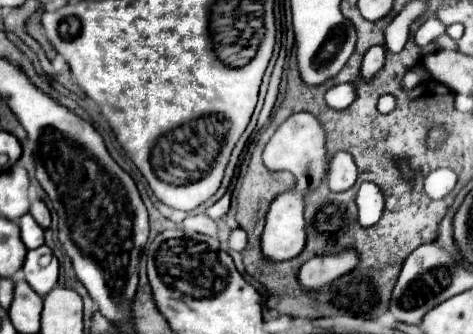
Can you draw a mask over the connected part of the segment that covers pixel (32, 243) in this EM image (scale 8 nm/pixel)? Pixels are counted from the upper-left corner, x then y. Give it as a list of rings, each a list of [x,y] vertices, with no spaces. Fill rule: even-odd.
[[[24,214],[18,220],[20,232],[22,232],[22,242],[26,248],[38,248],[44,244],[44,230],[38,226],[38,222],[32,218],[32,214]]]

